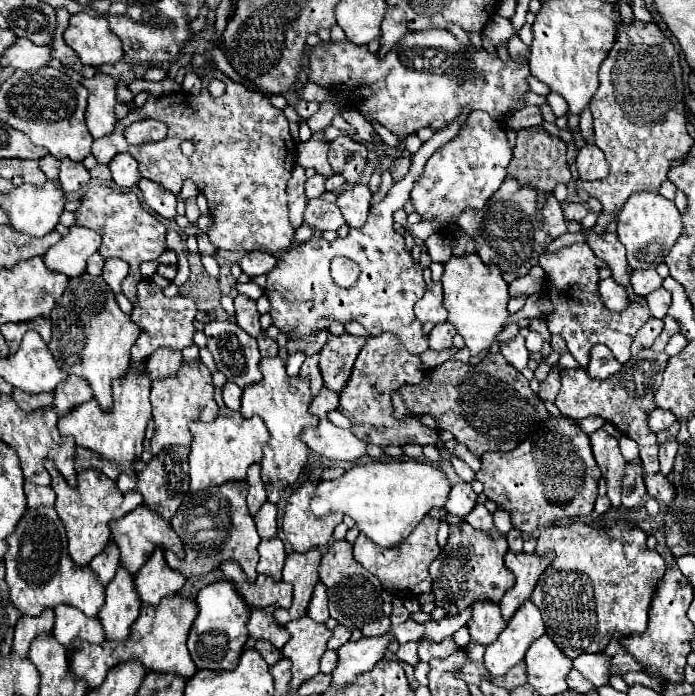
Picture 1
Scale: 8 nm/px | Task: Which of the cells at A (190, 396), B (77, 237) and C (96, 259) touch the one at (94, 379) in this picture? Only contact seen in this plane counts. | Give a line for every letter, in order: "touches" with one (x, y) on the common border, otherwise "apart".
A: apart
B: touches (77, 275)
C: touches (92, 275)

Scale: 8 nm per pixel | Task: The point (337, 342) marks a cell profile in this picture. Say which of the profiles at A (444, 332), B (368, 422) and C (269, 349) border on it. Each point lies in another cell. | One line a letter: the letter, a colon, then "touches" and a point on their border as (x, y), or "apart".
A: apart
B: touches (353, 365)
C: apart

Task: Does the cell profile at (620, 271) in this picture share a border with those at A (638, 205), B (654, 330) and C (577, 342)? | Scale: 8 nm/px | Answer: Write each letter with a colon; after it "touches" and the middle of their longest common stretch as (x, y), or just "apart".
A: touches (622, 245)
B: apart
C: touches (591, 249)

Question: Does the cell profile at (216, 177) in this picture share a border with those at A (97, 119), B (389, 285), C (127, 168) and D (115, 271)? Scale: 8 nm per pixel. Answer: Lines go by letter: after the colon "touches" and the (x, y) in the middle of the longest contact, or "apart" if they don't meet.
A: touches (108, 134)
B: touches (289, 247)
C: touches (132, 157)
D: apart

